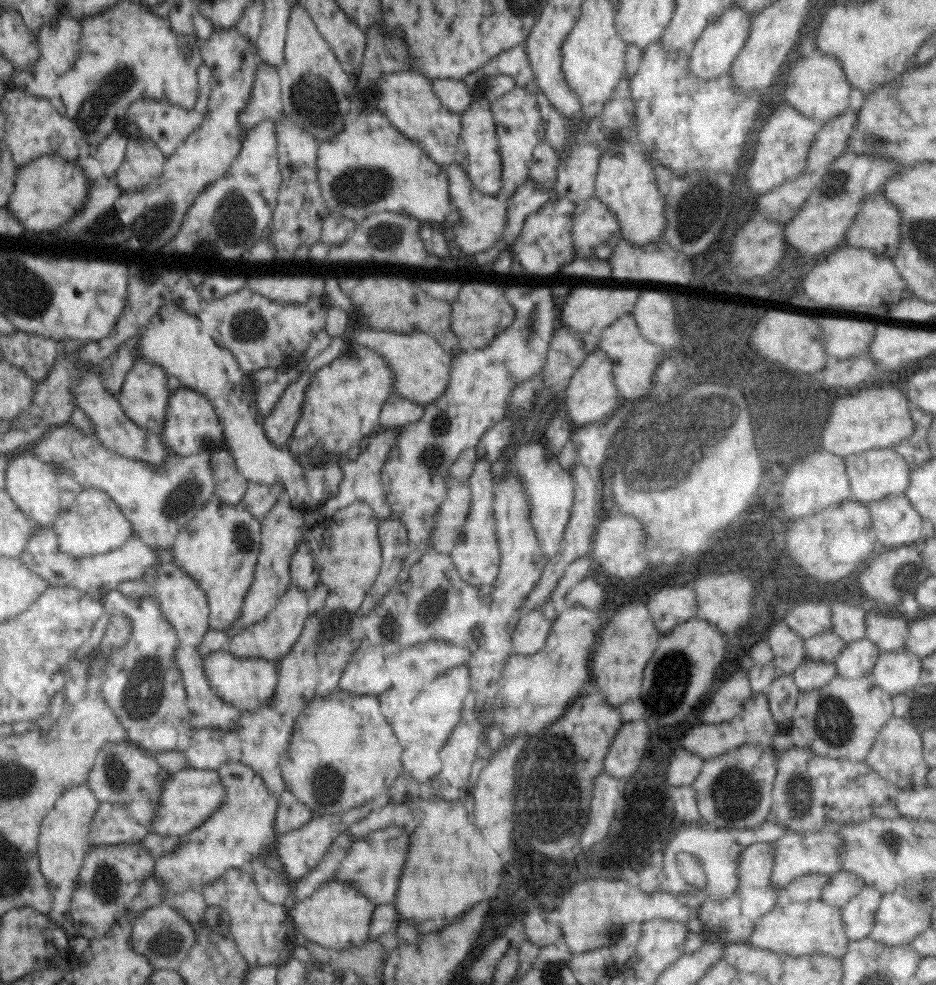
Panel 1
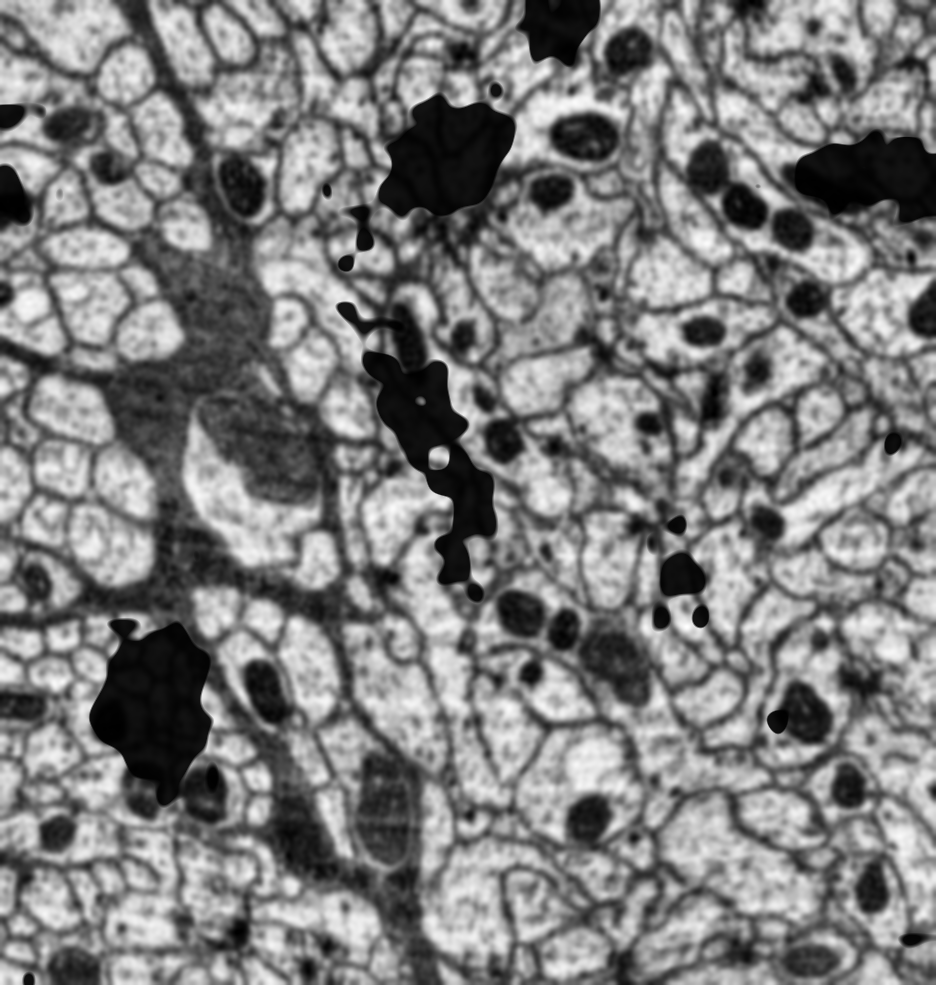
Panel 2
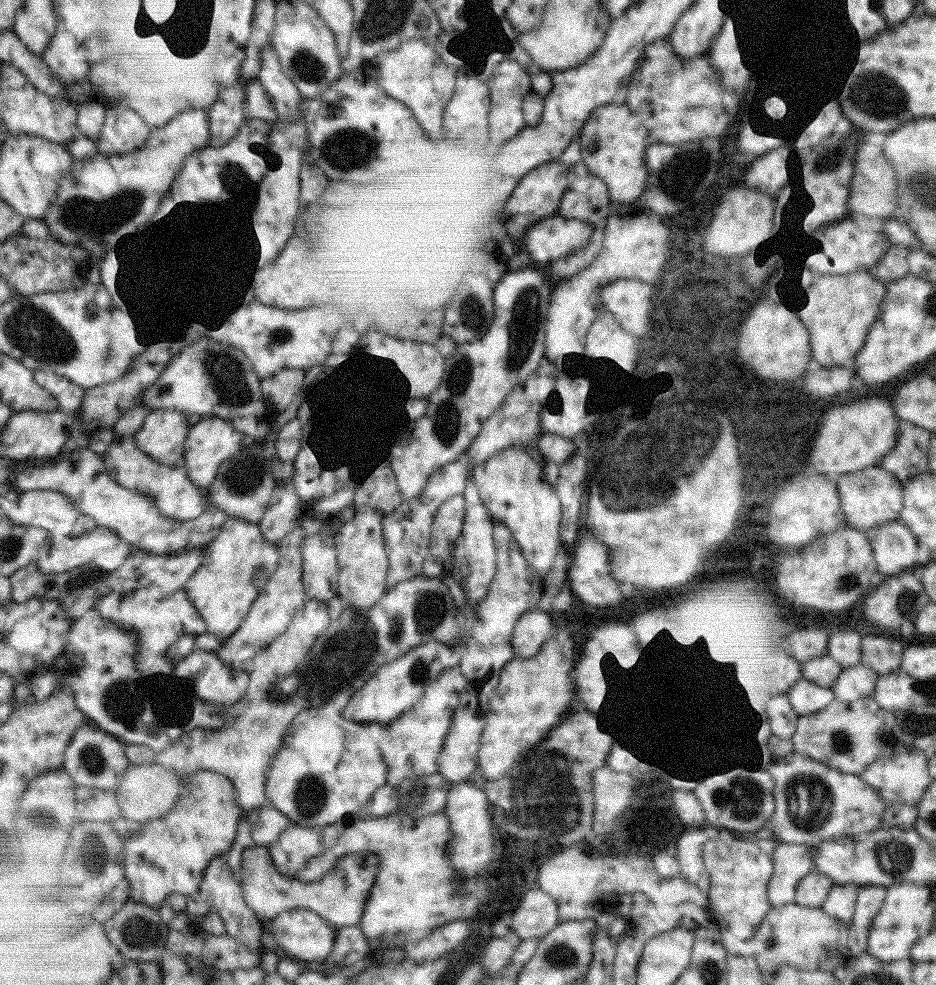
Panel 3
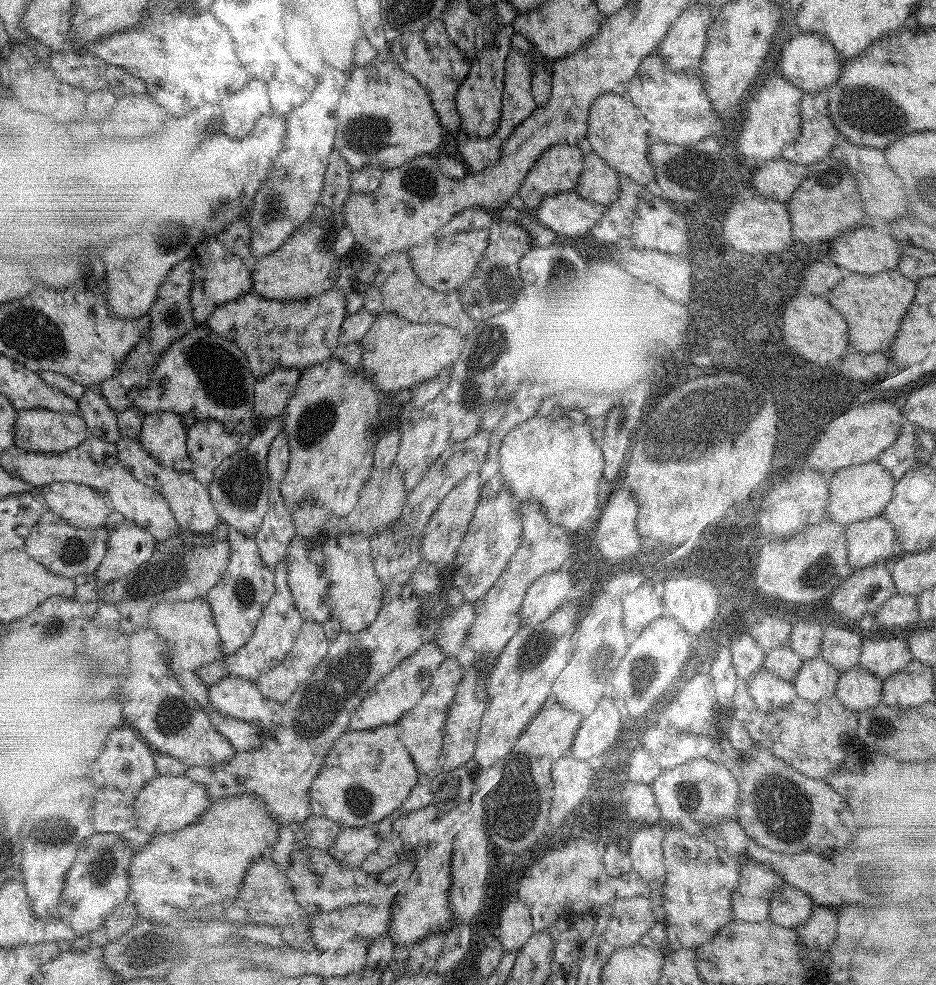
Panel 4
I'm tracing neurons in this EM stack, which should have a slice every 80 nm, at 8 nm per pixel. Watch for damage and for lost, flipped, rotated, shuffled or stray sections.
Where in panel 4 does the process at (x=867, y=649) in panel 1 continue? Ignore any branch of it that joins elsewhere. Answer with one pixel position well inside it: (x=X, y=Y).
(x=816, y=678)

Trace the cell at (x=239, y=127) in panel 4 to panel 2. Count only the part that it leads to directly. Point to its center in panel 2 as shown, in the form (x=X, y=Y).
(x=675, y=42)

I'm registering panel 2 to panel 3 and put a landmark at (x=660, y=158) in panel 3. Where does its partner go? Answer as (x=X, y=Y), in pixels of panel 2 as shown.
(x=270, y=170)

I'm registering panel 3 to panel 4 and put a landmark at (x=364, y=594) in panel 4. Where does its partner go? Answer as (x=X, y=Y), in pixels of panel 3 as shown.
(x=375, y=569)

